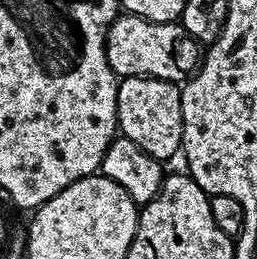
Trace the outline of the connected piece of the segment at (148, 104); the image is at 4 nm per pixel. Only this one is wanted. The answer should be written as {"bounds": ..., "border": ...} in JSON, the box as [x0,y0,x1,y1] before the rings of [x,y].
{"bounds":[117,78,183,160],"border":[[[123,78],[117,84],[117,124],[124,137],[135,140],[143,152],[168,160],[181,150],[183,104],[181,86],[158,78]]]}

